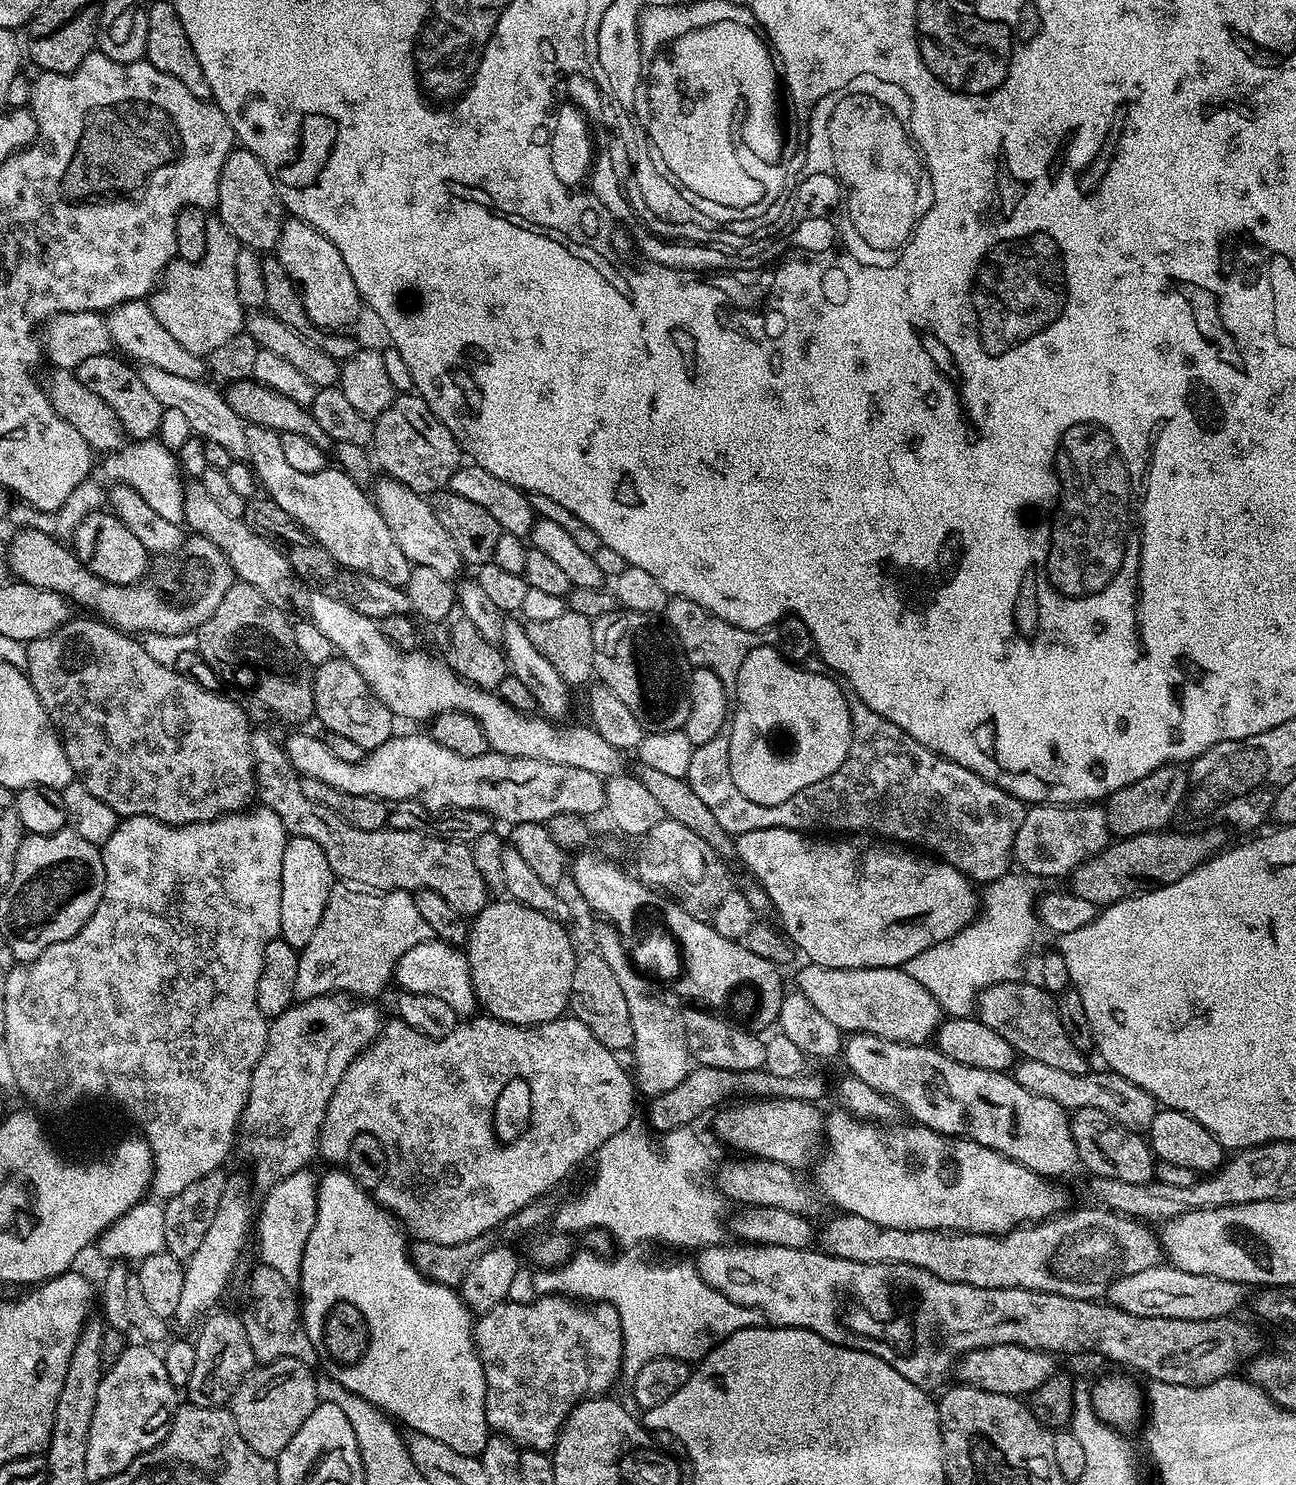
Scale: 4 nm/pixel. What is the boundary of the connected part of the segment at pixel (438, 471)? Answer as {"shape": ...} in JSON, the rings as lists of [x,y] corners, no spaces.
{"shape":[[[419,394],[397,395],[392,405],[375,417],[370,448],[375,463],[384,467],[385,477],[402,482],[421,494],[447,489],[450,478],[462,464],[460,445]]]}

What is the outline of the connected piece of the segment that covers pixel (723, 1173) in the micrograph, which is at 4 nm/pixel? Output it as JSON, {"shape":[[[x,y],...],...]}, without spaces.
{"shape":[[[738,1158],[720,1168],[720,1173],[715,1173],[714,1184],[725,1201],[736,1203],[736,1206],[778,1206],[782,1210],[794,1210],[794,1214],[806,1217],[815,1217],[815,1212],[820,1208],[821,1193],[815,1183],[803,1180],[799,1171],[787,1168],[773,1160],[759,1158]]]}

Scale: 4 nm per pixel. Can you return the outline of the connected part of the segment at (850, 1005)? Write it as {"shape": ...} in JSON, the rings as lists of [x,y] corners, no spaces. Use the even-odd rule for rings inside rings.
{"shape":[[[805,963],[795,987],[825,1018],[845,1034],[865,1032],[890,1042],[927,1045],[942,1023],[940,1004],[910,974],[899,968],[827,968]]]}

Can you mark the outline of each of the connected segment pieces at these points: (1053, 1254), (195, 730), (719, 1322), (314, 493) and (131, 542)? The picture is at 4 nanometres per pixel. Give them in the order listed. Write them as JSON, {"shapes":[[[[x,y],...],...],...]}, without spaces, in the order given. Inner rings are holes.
{"shapes":[[[[1087,1206],[1088,1208],[1076,1208],[1073,1212],[1061,1211],[1059,1214],[1053,1215],[1046,1220],[1038,1220],[1035,1222],[1025,1222],[1018,1228],[1012,1228],[1009,1232],[1001,1232],[995,1236],[987,1236],[986,1234],[974,1234],[973,1232],[950,1232],[941,1230],[894,1230],[890,1226],[878,1226],[878,1222],[866,1222],[866,1218],[861,1216],[850,1216],[847,1214],[836,1214],[836,1217],[825,1226],[819,1229],[818,1244],[823,1251],[829,1256],[837,1256],[838,1258],[846,1258],[854,1262],[862,1262],[863,1264],[909,1264],[910,1266],[918,1266],[925,1268],[930,1274],[934,1274],[938,1278],[942,1278],[946,1282],[958,1282],[959,1284],[969,1284],[970,1286],[982,1286],[983,1288],[1021,1288],[1022,1290],[1038,1290],[1039,1292],[1049,1292],[1050,1294],[1062,1294],[1066,1298],[1082,1298],[1083,1300],[1100,1300],[1108,1291],[1108,1287],[1116,1281],[1117,1276],[1126,1276],[1128,1274],[1138,1274],[1140,1270],[1146,1270],[1150,1266],[1161,1263],[1162,1260],[1162,1244],[1156,1236],[1151,1232],[1149,1225],[1143,1220],[1137,1220],[1130,1216],[1122,1216],[1119,1212],[1109,1212],[1108,1209],[1099,1206]]],[[[69,618],[65,624],[58,626],[58,630],[54,630],[50,634],[46,634],[37,640],[29,640],[26,644],[26,671],[28,681],[34,686],[34,690],[38,694],[38,698],[42,702],[42,706],[46,710],[46,714],[51,718],[52,724],[56,727],[56,732],[60,735],[62,746],[66,750],[66,758],[72,767],[73,777],[79,783],[86,786],[86,790],[90,790],[90,794],[94,794],[94,798],[102,798],[102,802],[106,802],[106,806],[110,806],[110,810],[114,810],[117,817],[127,818],[129,816],[149,816],[155,820],[161,820],[163,824],[197,824],[203,820],[213,820],[219,816],[225,816],[228,812],[243,812],[253,803],[254,793],[256,792],[256,782],[254,779],[254,765],[252,762],[252,733],[253,725],[248,725],[248,716],[231,700],[228,696],[219,696],[216,692],[211,692],[211,687],[199,684],[197,680],[186,678],[182,674],[176,672],[175,667],[163,664],[162,662],[154,662],[154,658],[150,658],[150,654],[146,654],[143,643],[139,639],[133,638],[131,635],[125,634],[119,628],[114,628],[110,624],[105,624],[99,618],[91,618],[92,620],[76,620]]],[[[591,1250],[577,1256],[576,1253],[569,1255],[563,1264],[540,1270],[536,1276],[536,1288],[537,1293],[546,1296],[563,1294],[580,1302],[613,1305],[622,1322],[624,1357],[620,1370],[625,1377],[635,1377],[646,1362],[663,1356],[699,1362],[738,1330],[754,1328],[761,1323],[757,1308],[730,1302],[730,1298],[705,1282],[695,1263],[651,1264],[636,1256],[608,1258]]],[[[254,424],[246,427],[246,454],[259,487],[268,491],[267,499],[278,502],[313,540],[326,546],[341,569],[380,578],[395,588],[404,587],[414,565],[402,554],[398,542],[394,542],[394,534],[390,534],[382,514],[378,514],[375,500],[340,467],[329,466],[318,474],[302,474],[286,463],[280,433]]],[[[108,510],[89,512],[81,518],[70,537],[70,544],[85,568],[111,584],[136,584],[144,579],[150,568],[146,546],[142,546],[142,542],[138,542],[138,538],[126,530],[124,523]]]]}

